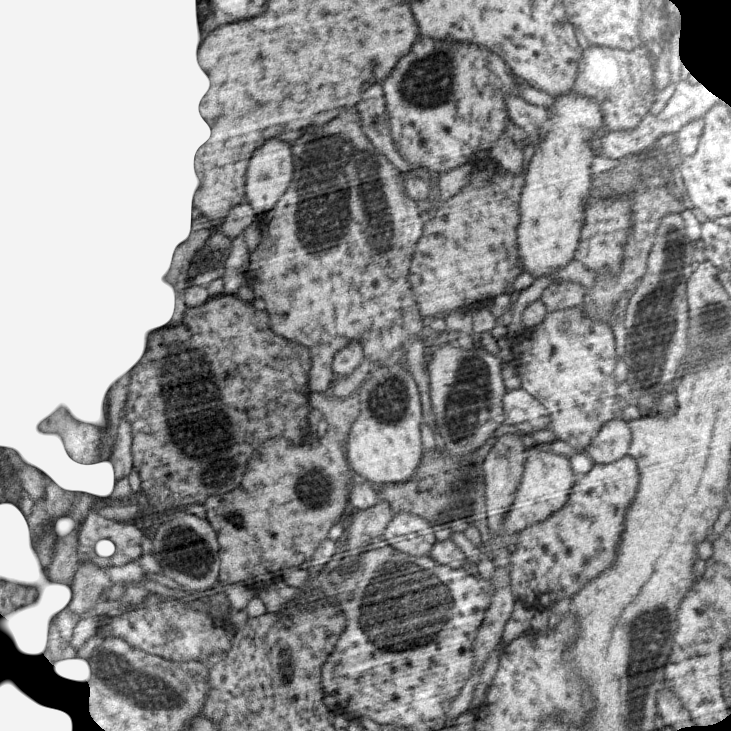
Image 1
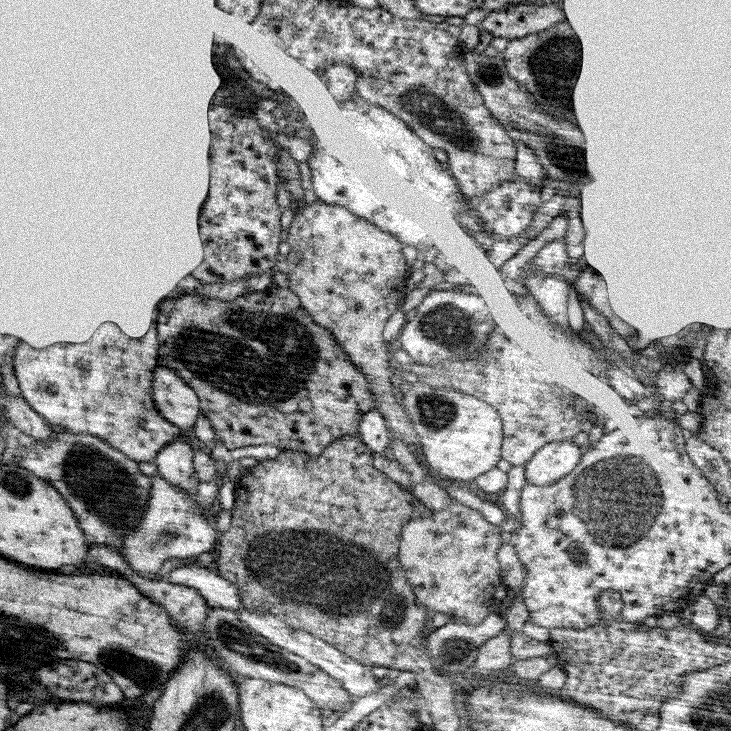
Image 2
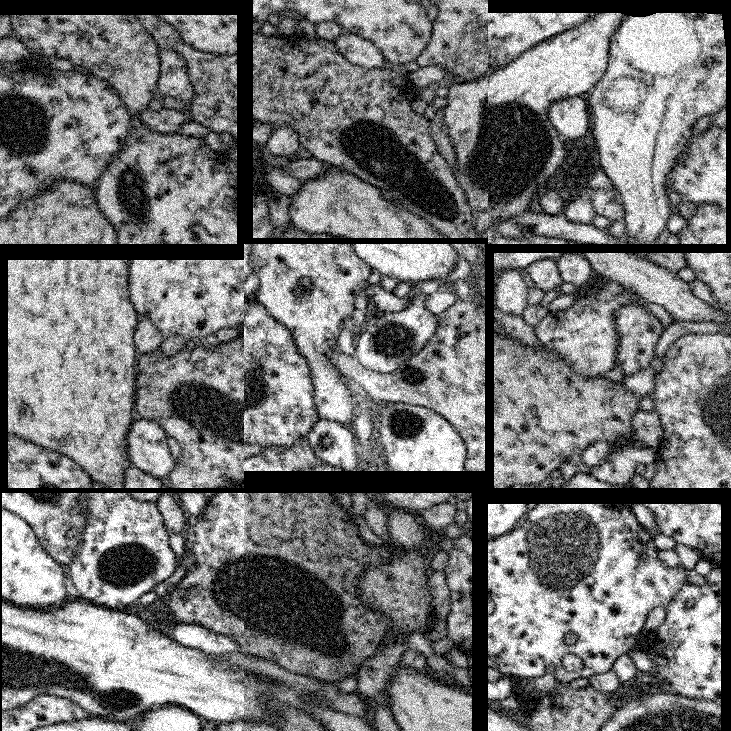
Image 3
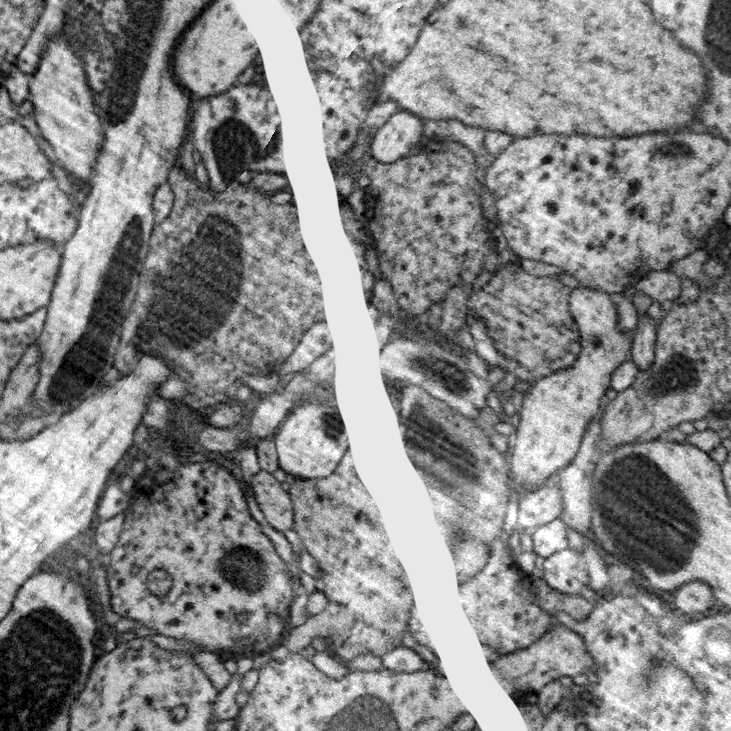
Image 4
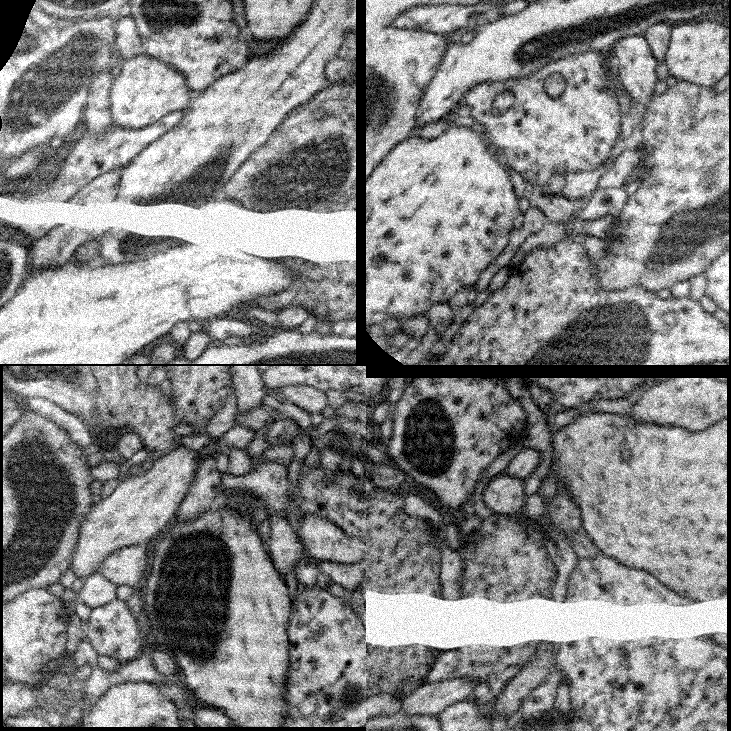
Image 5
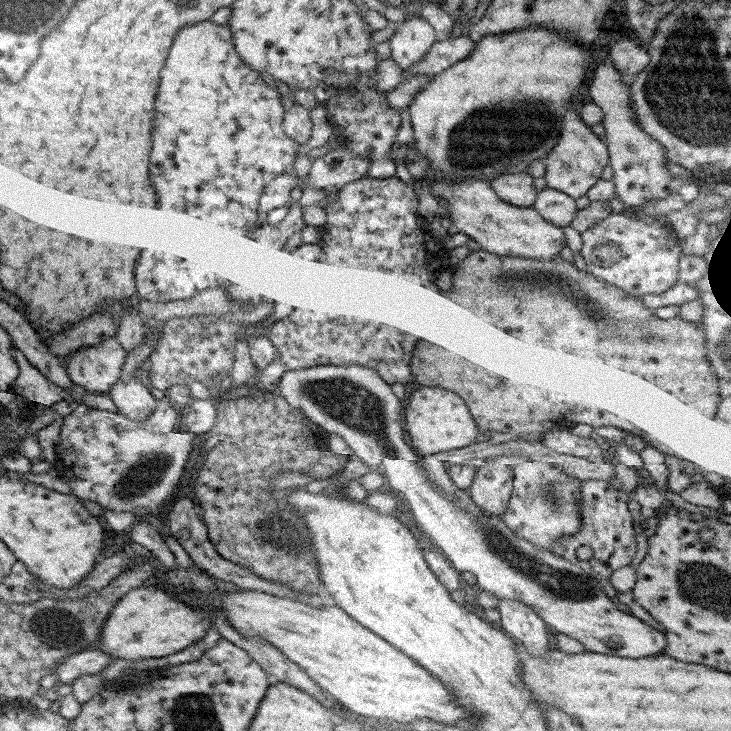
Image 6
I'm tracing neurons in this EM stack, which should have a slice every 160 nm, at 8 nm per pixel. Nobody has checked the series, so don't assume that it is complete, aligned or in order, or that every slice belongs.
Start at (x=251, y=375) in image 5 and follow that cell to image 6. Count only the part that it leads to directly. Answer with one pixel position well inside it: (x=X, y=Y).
(x=275, y=195)

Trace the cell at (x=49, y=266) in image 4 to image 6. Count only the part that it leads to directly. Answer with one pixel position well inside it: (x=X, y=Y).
(x=291, y=725)

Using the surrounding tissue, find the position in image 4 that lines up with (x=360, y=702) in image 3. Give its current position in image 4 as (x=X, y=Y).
(x=78, y=389)

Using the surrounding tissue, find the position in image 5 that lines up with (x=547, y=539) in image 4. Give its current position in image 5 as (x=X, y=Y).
(x=103, y=592)

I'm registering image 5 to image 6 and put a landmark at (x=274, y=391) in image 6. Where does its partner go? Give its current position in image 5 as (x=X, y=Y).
(x=440, y=669)

